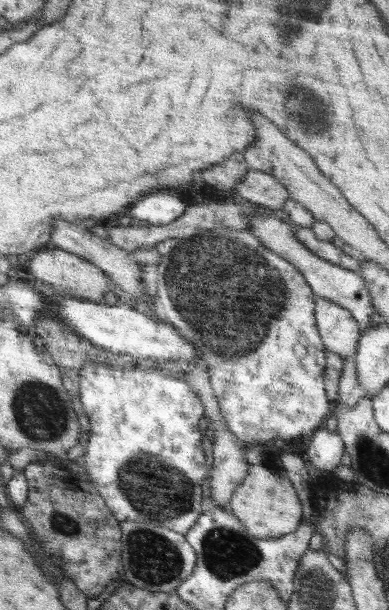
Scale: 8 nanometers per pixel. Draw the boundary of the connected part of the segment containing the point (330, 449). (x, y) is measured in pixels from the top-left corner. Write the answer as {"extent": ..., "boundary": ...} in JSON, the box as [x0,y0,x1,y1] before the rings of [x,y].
{"extent":[304,427,344,473],"boundary":[[[324,427],[312,433],[311,443],[304,456],[319,470],[332,473],[331,471],[342,465],[344,451],[344,441],[338,432]]]}

